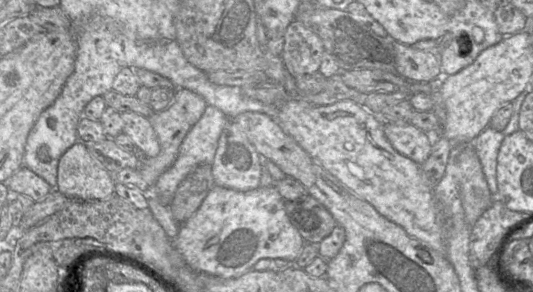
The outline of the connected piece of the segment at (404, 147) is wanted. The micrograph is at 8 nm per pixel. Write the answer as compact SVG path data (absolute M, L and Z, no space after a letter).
M384 123L385 136L392 147L422 165L431 153L432 145L426 132L412 123Z

